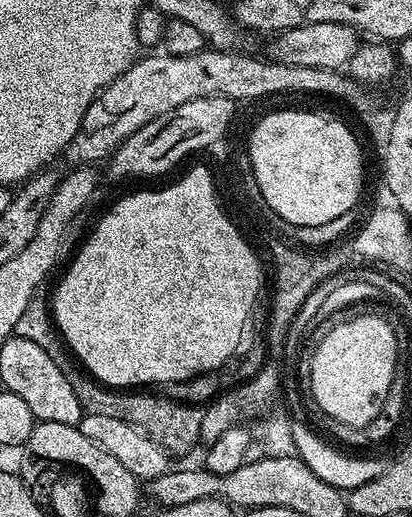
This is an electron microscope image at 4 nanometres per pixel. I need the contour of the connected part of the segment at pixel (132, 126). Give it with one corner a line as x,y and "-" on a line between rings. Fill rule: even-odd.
205,48
199,54
191,54
190,56
174,56
167,52
156,53
160,54
154,55
153,58
142,59
143,57
141,57
139,60
133,61
126,72
119,74
110,85
105,86
97,93
90,108
86,108
86,116
82,120
74,140
70,140
70,144
62,155
63,161
69,162
69,167
91,167
93,164
99,164
100,161
103,163
131,134
138,132
138,128
150,124
150,120
154,120
158,116
169,114
171,110
190,100
219,96
240,103
246,101
247,98
264,98
267,94
288,94
291,90
305,90
308,94
344,94
348,90
349,79
343,73
322,68
291,66
265,60
263,57
261,57
262,59
250,58
246,54
231,50

